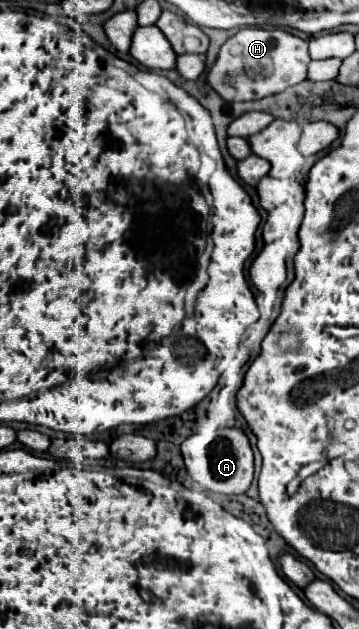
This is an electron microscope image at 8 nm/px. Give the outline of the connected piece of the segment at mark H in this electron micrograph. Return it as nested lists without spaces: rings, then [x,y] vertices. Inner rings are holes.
[[[245,27],[221,47],[209,71],[209,83],[225,101],[263,99],[307,79],[309,61],[309,43],[305,39],[277,27]]]

